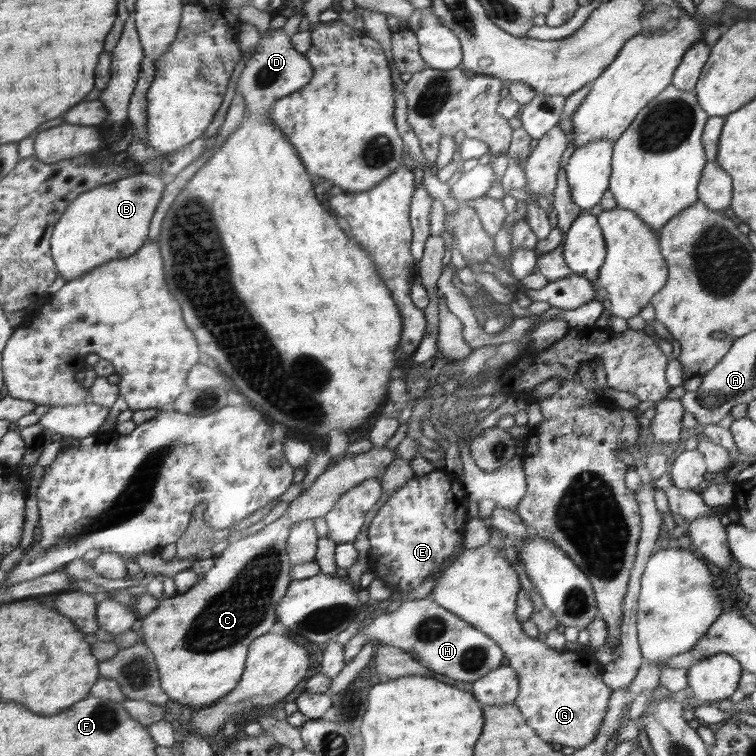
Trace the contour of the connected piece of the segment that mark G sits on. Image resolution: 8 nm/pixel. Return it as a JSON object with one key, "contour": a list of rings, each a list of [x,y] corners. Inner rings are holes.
{"contour":[[[488,544],[473,550],[464,549],[458,553],[448,568],[439,575],[430,596],[446,610],[453,612],[476,628],[482,629],[482,632],[489,637],[493,637],[504,650],[508,664],[515,668],[518,676],[519,693],[513,703],[524,714],[537,735],[546,742],[558,743],[564,747],[571,746],[577,751],[597,738],[608,714],[612,690],[604,682],[605,667],[598,664],[593,652],[587,650],[556,651],[550,649],[546,643],[541,643],[536,638],[524,634],[520,628],[520,622],[516,620],[516,598],[520,592],[518,574],[512,570],[512,564],[508,562],[508,558],[500,556],[500,552]]]}

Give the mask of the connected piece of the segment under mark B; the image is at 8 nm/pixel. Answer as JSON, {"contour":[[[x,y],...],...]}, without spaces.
{"contour":[[[140,172],[80,195],[60,219],[53,234],[53,255],[61,276],[71,281],[109,262],[137,254],[148,240],[148,226],[166,182],[160,175]]]}

